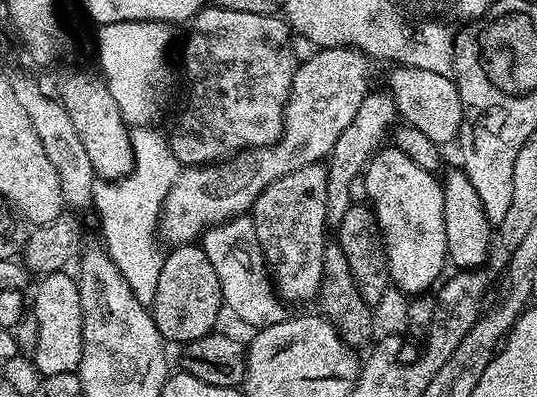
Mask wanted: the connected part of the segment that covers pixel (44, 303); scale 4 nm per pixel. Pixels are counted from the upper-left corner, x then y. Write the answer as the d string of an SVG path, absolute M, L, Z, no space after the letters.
M70 272L49 273L35 289L33 312L37 319L37 347L33 354L40 378L74 373L81 363L83 350L83 312L78 280Z

